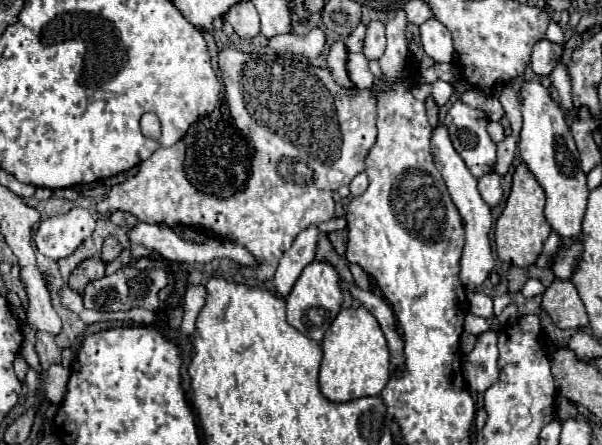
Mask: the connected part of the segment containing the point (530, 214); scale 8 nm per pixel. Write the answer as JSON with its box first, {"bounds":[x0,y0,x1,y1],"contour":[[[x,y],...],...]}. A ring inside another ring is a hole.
{"bounds":[495,164,551,268],"contour":[[[519,164],[513,174],[513,188],[507,198],[505,210],[495,224],[497,256],[503,262],[507,262],[511,266],[521,266],[521,268],[535,264],[537,256],[543,250],[545,240],[551,234],[551,226],[547,224],[547,220],[543,216],[543,208],[545,208],[545,192],[543,192],[541,184],[535,180],[535,176],[529,172],[529,168],[525,164]]]}

